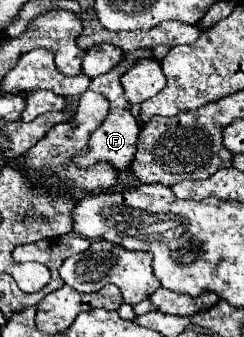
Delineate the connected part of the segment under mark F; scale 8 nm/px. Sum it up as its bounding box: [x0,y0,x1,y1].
[70,50,152,170]

